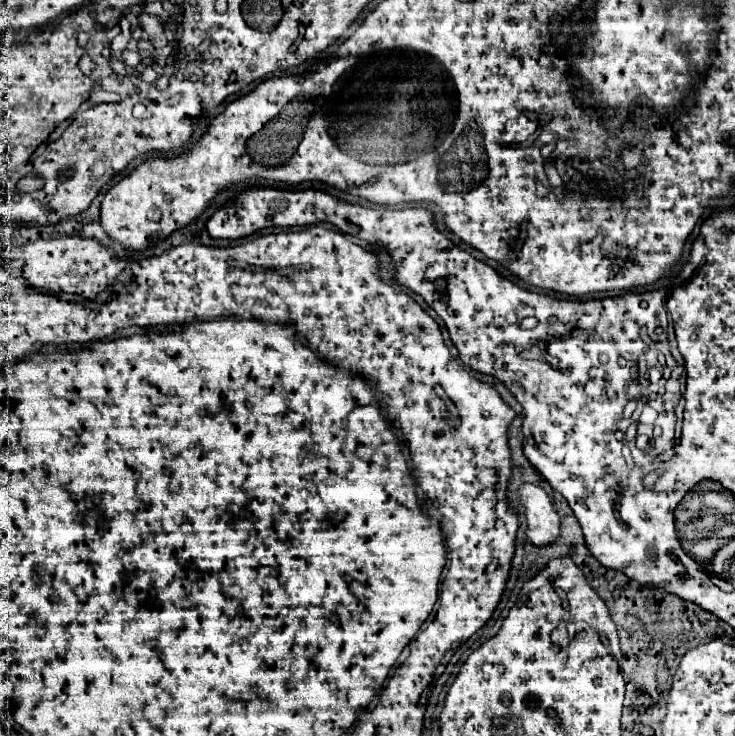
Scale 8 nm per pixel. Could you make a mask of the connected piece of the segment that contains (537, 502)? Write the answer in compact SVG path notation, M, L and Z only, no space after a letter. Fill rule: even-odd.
M523 483L517 489L519 503L525 509L527 537L533 545L553 543L559 535L559 515L555 513L547 493L533 483Z

